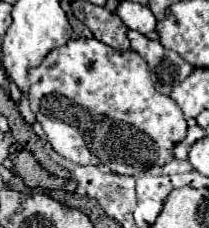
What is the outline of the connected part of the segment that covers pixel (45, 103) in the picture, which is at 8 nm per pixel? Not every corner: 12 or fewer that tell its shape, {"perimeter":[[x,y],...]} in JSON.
{"perimeter":[[96,38],[30,70],[66,160],[134,176],[186,138],[148,64]]}

